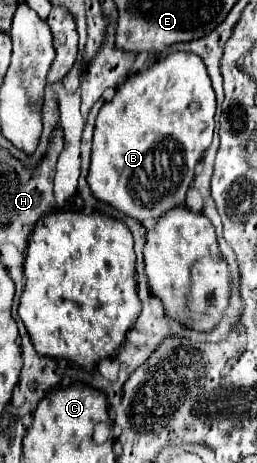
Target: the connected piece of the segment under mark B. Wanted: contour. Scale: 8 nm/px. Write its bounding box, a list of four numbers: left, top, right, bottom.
[87,52,215,222]

